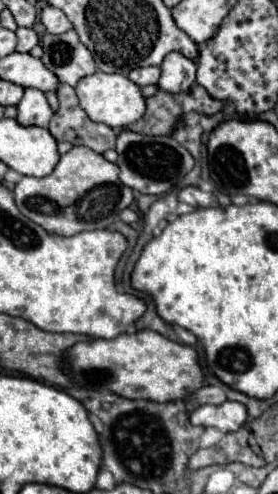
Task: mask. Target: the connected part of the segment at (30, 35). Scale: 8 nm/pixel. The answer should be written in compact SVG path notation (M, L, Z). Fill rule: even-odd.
M18 27L16 29L16 35L18 35L18 45L16 45L16 51L18 53L30 53L30 49L40 43L40 39L38 39L38 35L36 35L34 29Z

